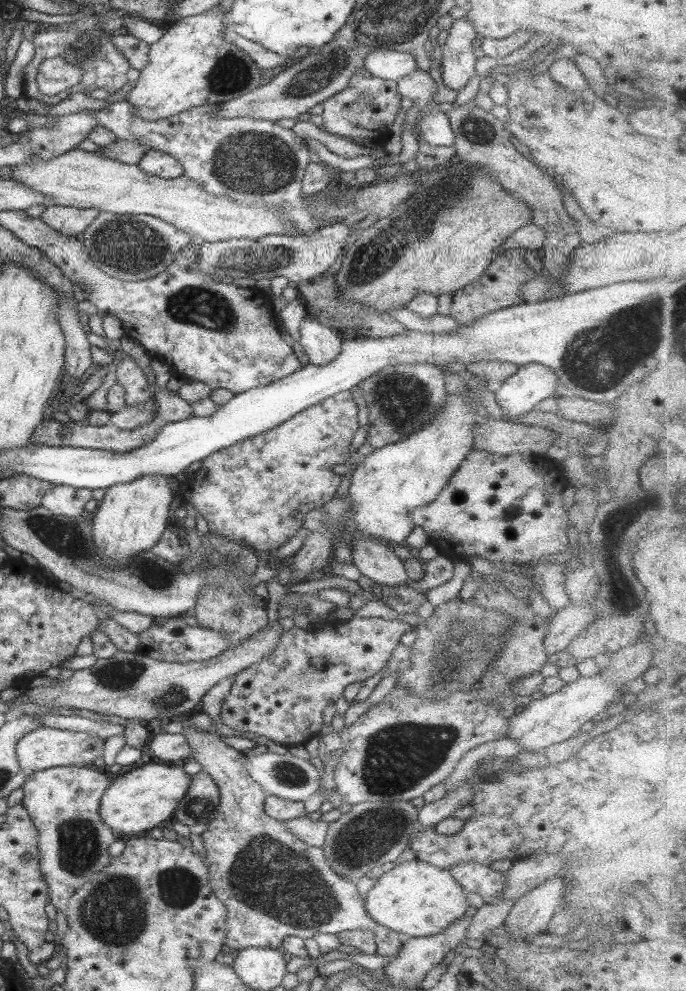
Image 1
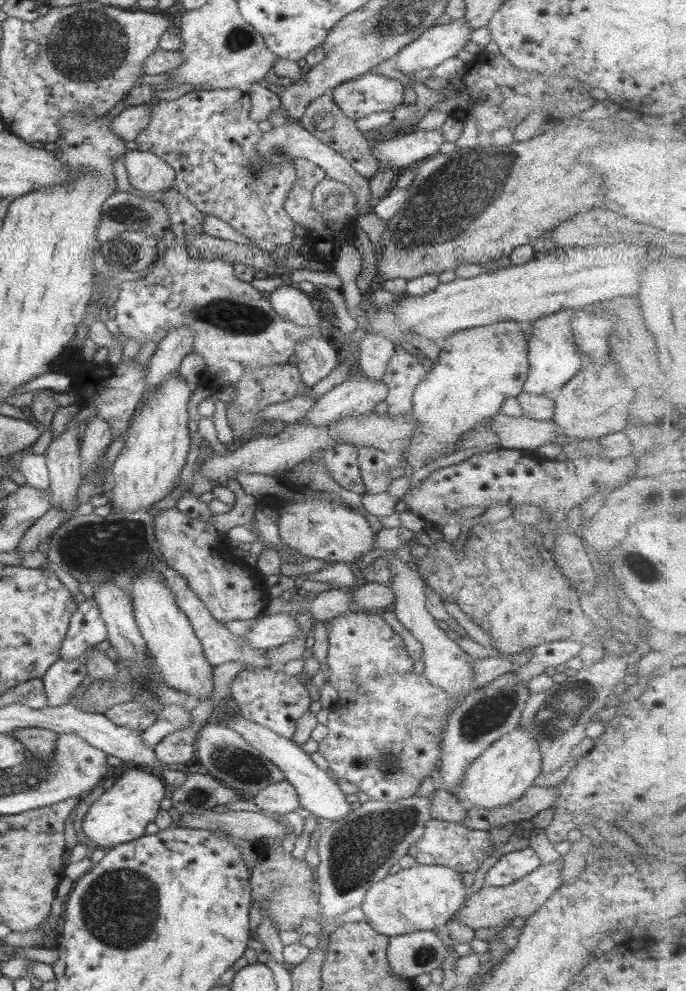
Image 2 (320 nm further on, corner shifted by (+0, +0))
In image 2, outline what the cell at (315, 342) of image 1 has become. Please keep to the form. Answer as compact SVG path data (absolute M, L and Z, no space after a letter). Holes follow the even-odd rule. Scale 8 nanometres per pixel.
M283 285L270 292L271 308L287 322L298 325L317 325L320 319L311 307L310 295L298 289L296 285Z

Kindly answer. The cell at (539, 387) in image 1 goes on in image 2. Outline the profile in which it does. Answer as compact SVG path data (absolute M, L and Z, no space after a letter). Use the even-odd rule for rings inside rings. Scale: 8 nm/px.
M572 309L560 310L532 321L531 338L526 342L528 373L522 391L538 395L554 395L583 365L582 356L573 346L570 318Z

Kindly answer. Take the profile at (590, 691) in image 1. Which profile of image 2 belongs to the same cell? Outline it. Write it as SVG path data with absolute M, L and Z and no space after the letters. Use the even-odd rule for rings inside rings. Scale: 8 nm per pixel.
M515 727L481 751L476 759L463 771L457 783L454 796L468 802L472 808L497 808L517 800L539 776L541 768L539 749L526 732Z

